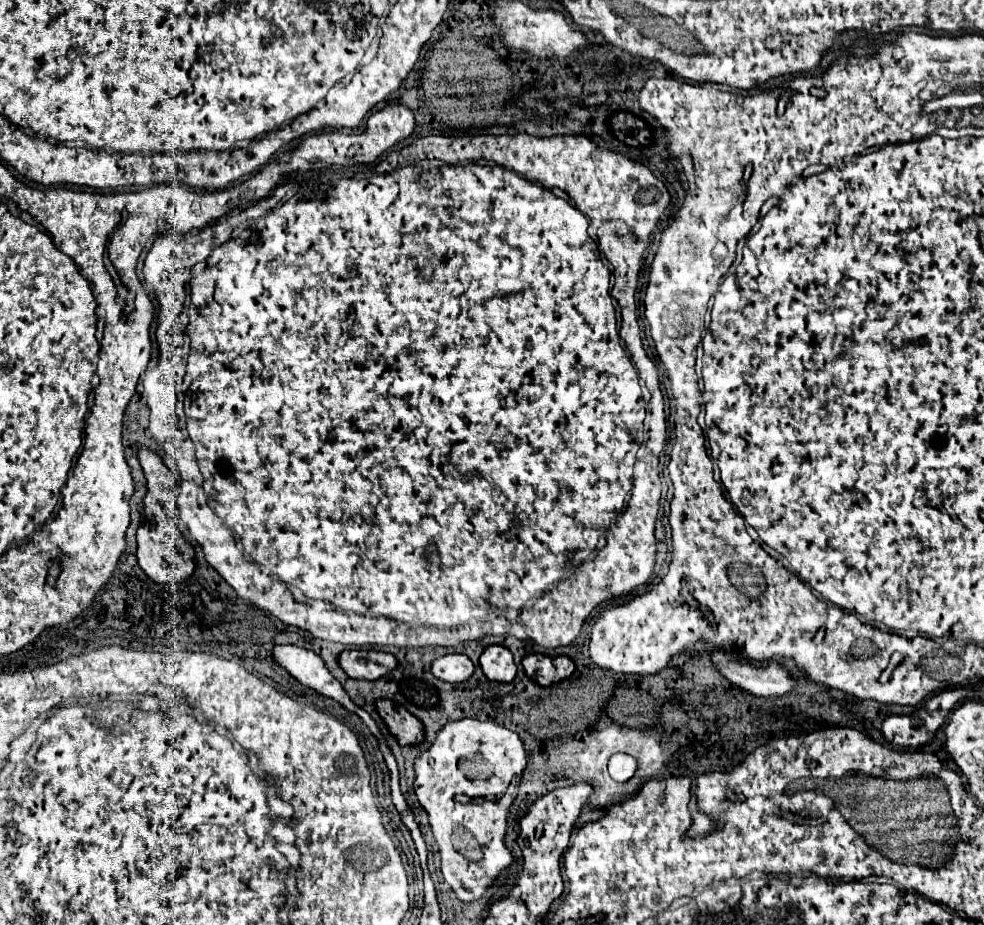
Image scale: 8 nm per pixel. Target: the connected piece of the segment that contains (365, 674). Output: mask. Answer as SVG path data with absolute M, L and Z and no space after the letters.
M348 650L340 654L342 670L356 680L378 680L398 666L398 658L376 650Z

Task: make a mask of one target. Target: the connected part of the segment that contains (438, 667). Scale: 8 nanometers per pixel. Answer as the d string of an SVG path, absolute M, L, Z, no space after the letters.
M446 654L432 662L432 674L442 682L458 684L474 674L474 664L466 654Z

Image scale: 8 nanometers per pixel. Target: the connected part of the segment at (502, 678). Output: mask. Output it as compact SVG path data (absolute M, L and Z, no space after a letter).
M488 646L480 656L482 672L494 682L512 682L516 678L516 664L506 646Z

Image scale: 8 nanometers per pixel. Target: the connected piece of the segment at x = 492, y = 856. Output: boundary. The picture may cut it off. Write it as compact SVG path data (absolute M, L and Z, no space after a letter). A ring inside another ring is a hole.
M474 718L448 722L438 732L436 742L416 758L414 792L428 812L432 834L440 848L444 880L462 902L482 898L500 872L512 864L512 854L504 844L504 836L508 810L518 794L526 764L528 754L516 732ZM460 830L466 830L470 840L456 842L456 832Z

